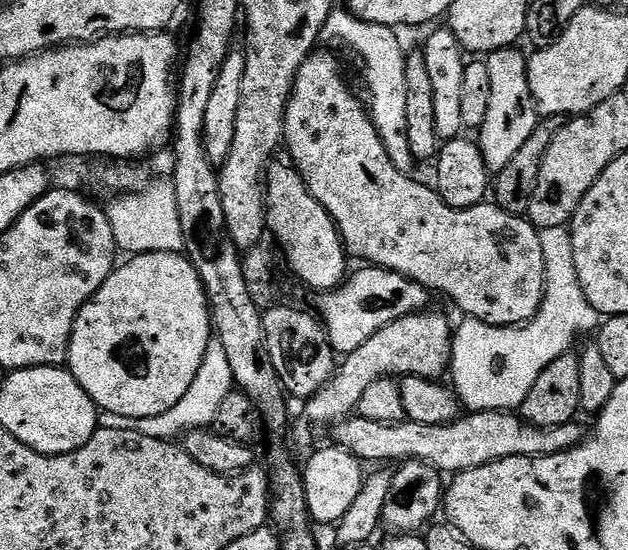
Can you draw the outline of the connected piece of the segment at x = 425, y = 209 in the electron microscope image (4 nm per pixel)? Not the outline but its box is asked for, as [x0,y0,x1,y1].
[282,52,546,326]

